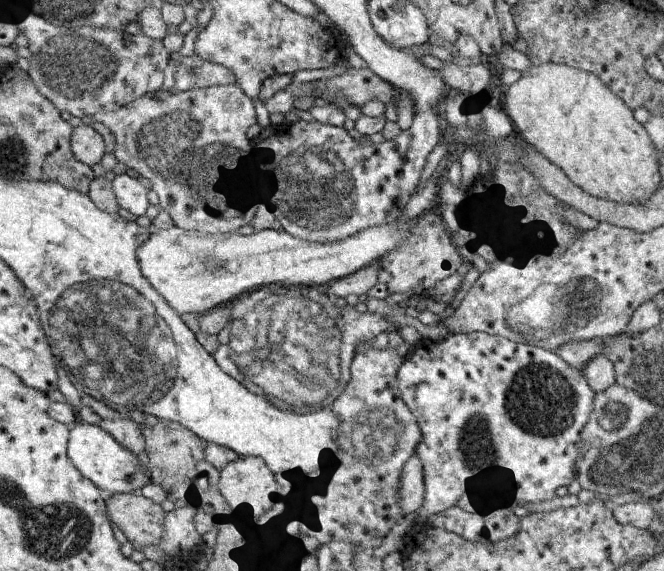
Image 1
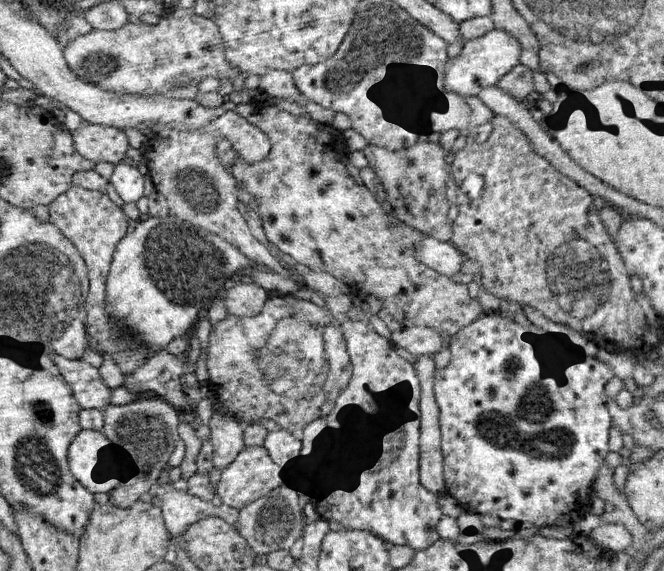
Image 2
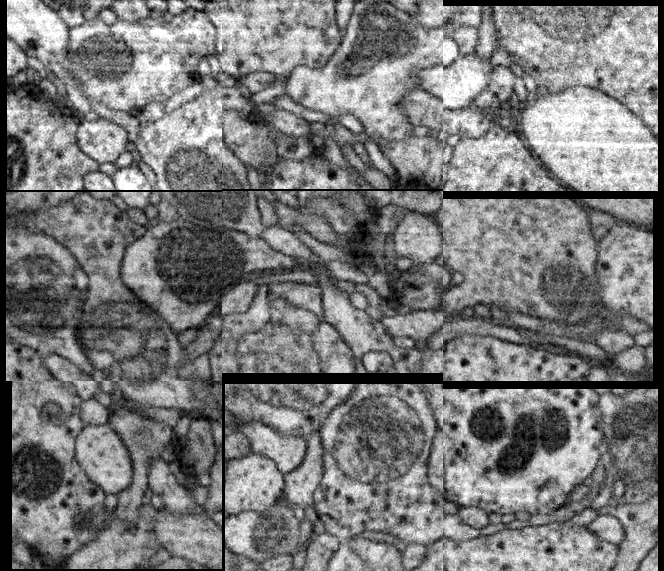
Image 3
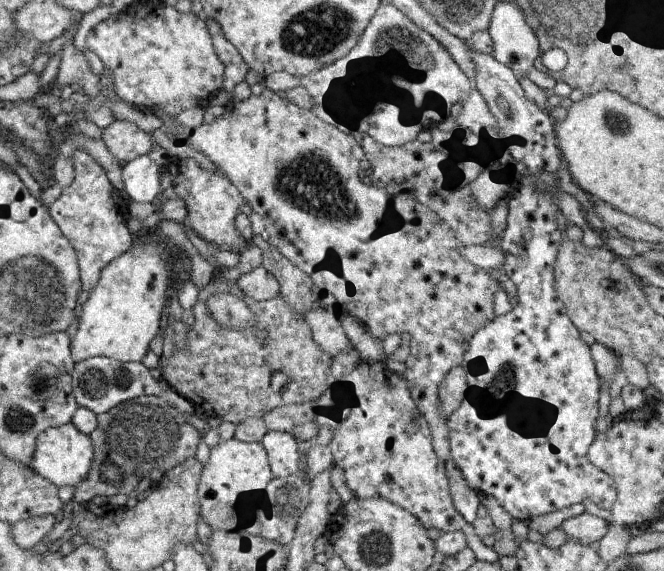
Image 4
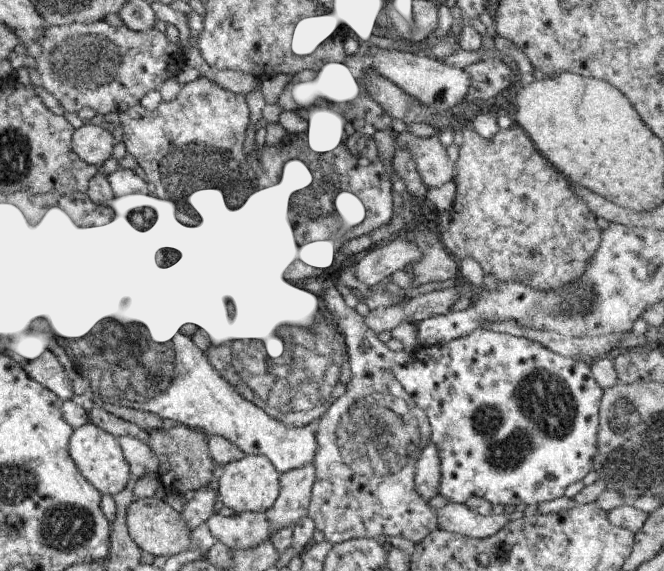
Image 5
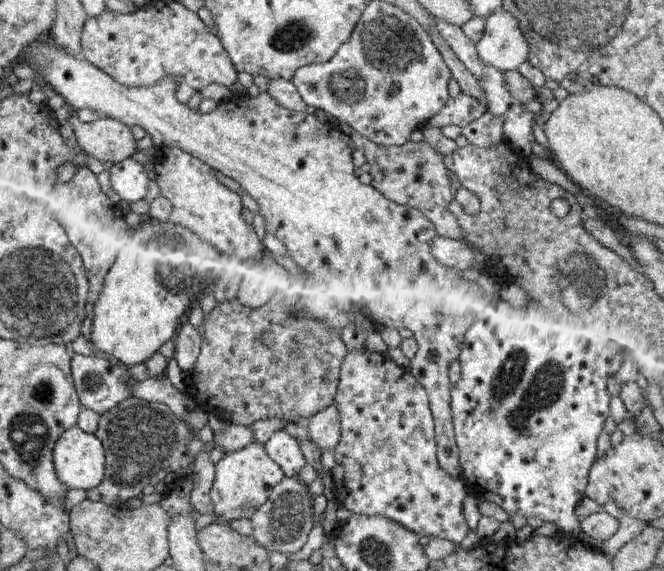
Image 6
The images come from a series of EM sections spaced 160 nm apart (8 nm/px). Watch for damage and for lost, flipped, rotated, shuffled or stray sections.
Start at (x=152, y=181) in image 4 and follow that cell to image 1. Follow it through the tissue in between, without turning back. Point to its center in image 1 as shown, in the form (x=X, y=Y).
(x=131, y=194)

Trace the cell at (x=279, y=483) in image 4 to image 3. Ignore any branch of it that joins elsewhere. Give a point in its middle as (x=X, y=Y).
(x=255, y=535)

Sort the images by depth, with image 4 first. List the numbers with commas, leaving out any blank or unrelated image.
4, 6, 2, 3, 5, 1

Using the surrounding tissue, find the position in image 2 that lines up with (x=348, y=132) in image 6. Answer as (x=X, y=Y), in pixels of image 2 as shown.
(x=350, y=133)

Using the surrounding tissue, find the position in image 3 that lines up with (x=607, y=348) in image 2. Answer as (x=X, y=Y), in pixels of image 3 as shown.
(x=601, y=348)

